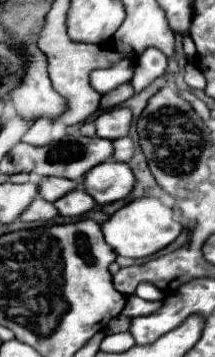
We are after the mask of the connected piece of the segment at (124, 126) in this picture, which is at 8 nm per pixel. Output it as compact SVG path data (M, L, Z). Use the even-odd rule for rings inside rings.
M114 107L114 111L100 111L94 119L96 135L106 139L118 139L128 135L132 113L126 107Z

